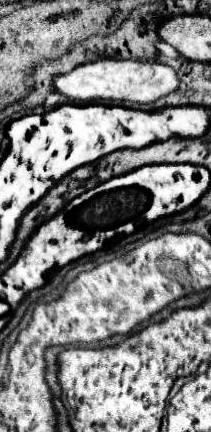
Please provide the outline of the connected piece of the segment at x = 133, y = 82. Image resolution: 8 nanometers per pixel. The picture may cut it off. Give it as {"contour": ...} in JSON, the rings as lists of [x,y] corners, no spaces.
{"contour":[[[103,58],[103,60],[91,62],[91,64],[81,64],[69,74],[55,76],[53,84],[61,94],[83,100],[83,102],[97,102],[97,100],[115,102],[115,100],[119,100],[123,104],[127,104],[127,102],[151,104],[151,102],[159,100],[161,96],[175,92],[179,88],[179,78],[171,66],[161,64],[157,60],[149,62],[149,60]]]}

